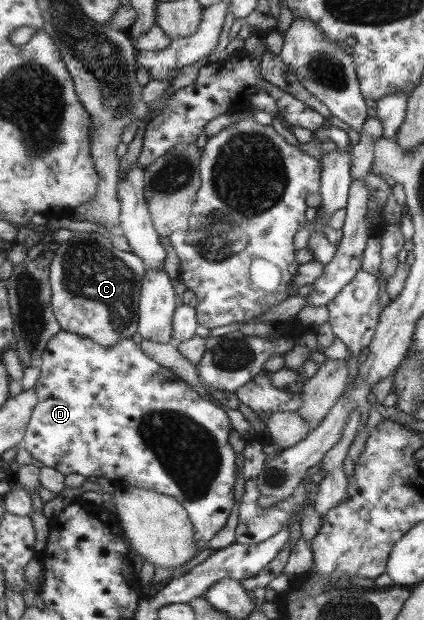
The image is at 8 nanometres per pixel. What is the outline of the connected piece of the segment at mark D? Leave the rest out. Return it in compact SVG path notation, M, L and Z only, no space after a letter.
M60 330L52 339L47 341L46 347L44 351L41 353L42 357L40 358L39 368L40 373L39 377L35 382L35 385L32 387L35 389L35 393L37 395L37 404L35 405L35 409L31 413L31 419L28 420L27 423L27 431L24 434L22 443L24 444L24 449L30 454L32 459L32 463L44 467L49 467L50 469L55 469L63 474L68 473L76 473L76 475L82 475L82 477L90 477L90 475L94 475L94 477L104 477L109 482L120 482L124 485L138 487L138 489L148 489L148 491L152 491L154 493L160 493L160 495L168 495L168 497L176 498L176 501L180 502L183 509L187 511L188 518L191 519L192 526L195 527L194 540L196 541L196 553L199 553L201 550L206 549L208 546L208 541L211 541L213 537L215 537L216 533L220 532L222 529L222 525L224 525L224 521L226 521L226 517L228 517L228 513L230 513L230 509L228 507L232 507L232 487L234 487L234 481L239 481L239 479L234 479L232 475L234 475L234 451L232 451L232 447L228 445L228 431L230 431L230 427L228 427L229 421L226 421L226 414L222 408L218 409L218 407L214 407L214 404L209 402L206 398L202 398L198 396L196 392L190 391L189 387L186 387L186 383L182 383L178 377L174 377L168 369L164 366L160 367L159 362L156 362L153 358L150 358L140 349L138 344L135 344L131 338L121 339L119 343L113 345L112 347L100 347L96 345L94 341L90 341L87 337L82 337L78 333L70 333L69 331Z

